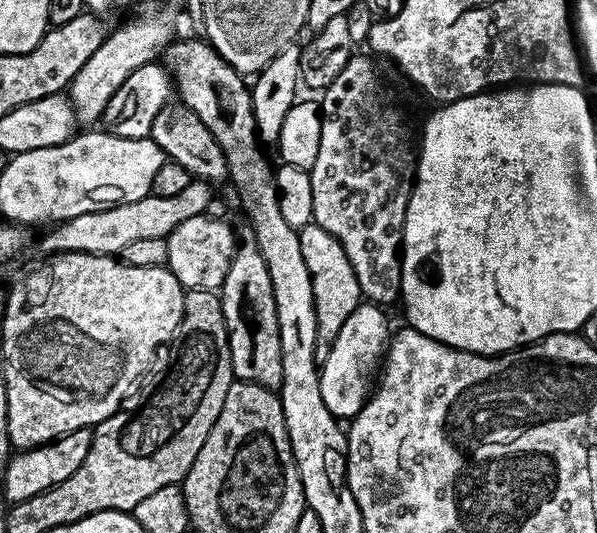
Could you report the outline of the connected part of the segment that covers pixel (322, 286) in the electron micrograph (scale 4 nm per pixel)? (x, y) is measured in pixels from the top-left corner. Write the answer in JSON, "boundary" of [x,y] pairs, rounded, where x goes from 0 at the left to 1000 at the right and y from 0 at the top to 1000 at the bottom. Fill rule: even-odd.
{"boundary":[[[521,417],[499,430],[499,445],[503,471],[509,477],[509,492],[516,497],[516,514],[526,538],[529,679],[538,687],[556,657],[556,642],[563,642],[563,627],[570,627],[570,612],[576,612],[583,589],[590,589],[590,582],[596,582],[596,574],[608,568],[610,557],[570,454],[556,447],[556,439]]]}

